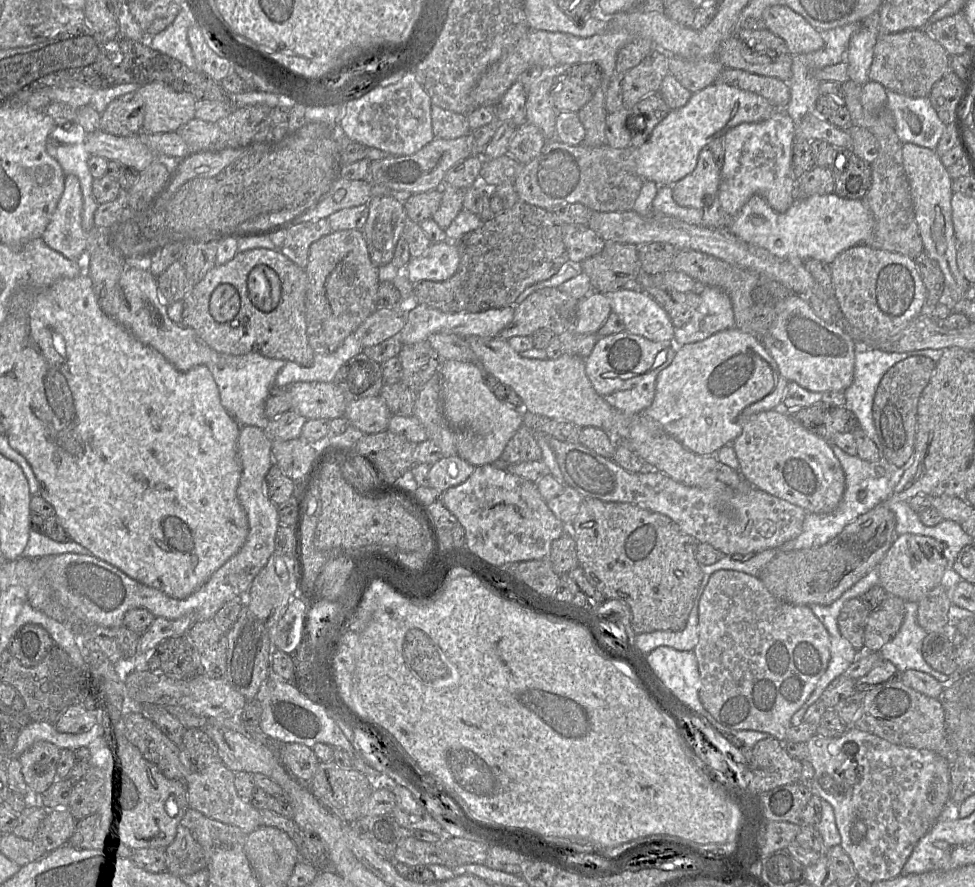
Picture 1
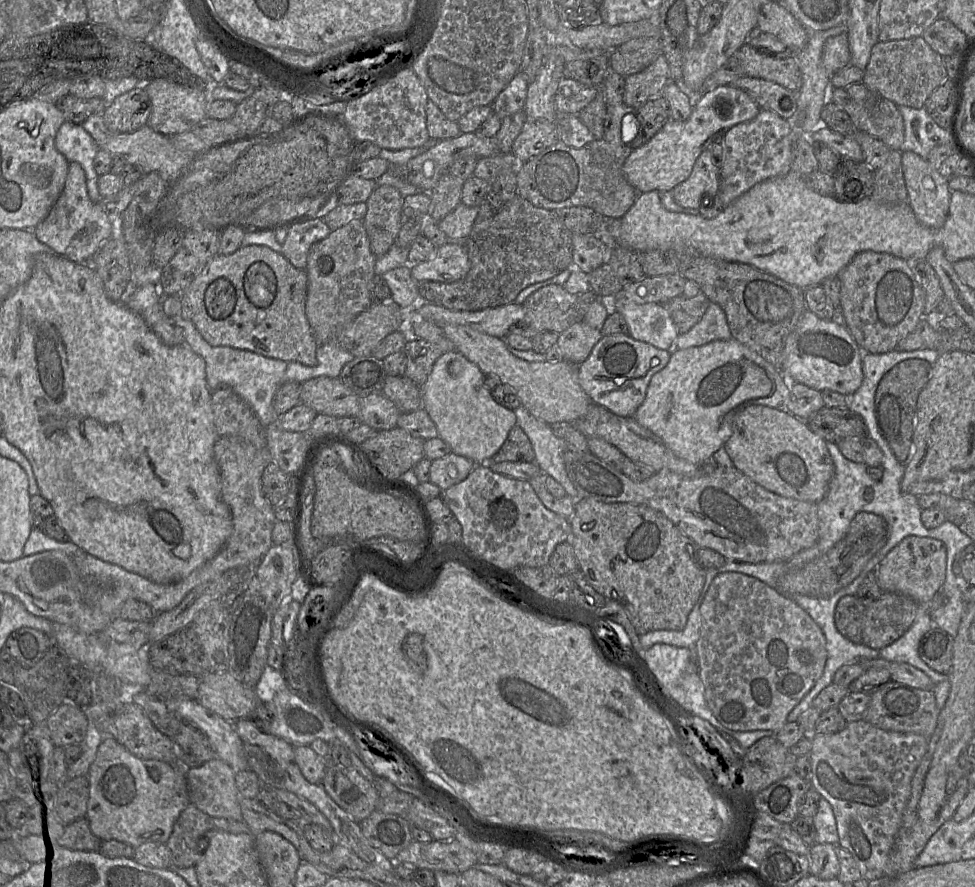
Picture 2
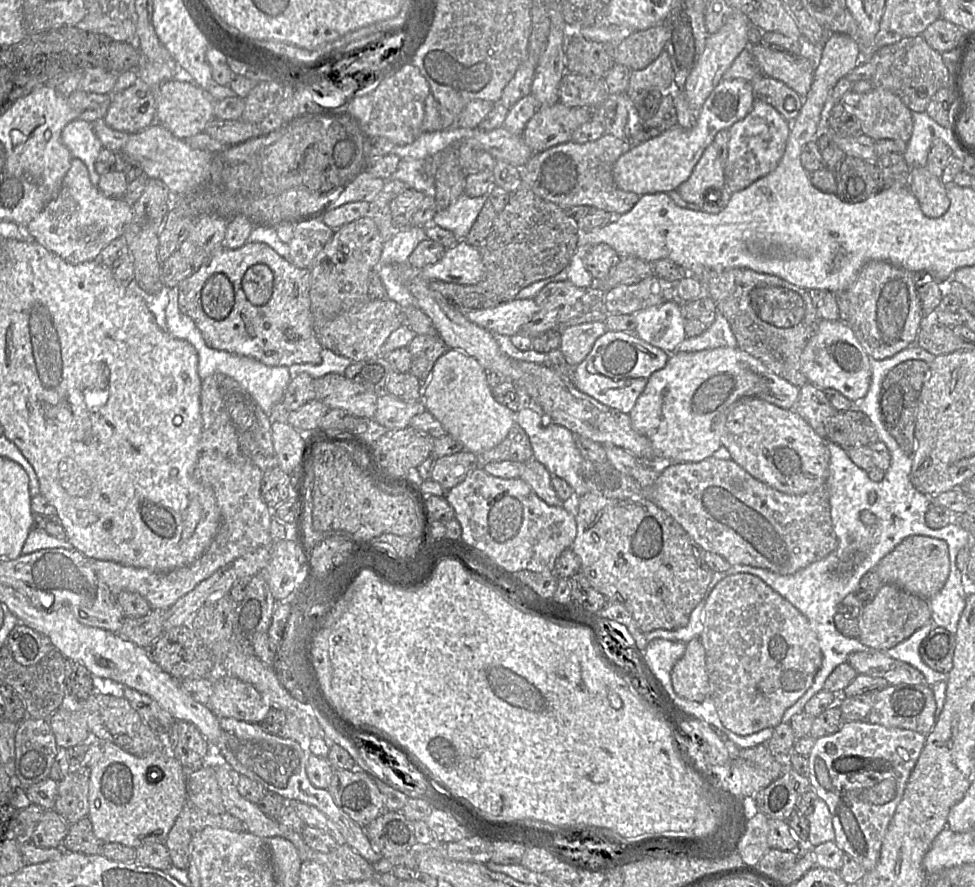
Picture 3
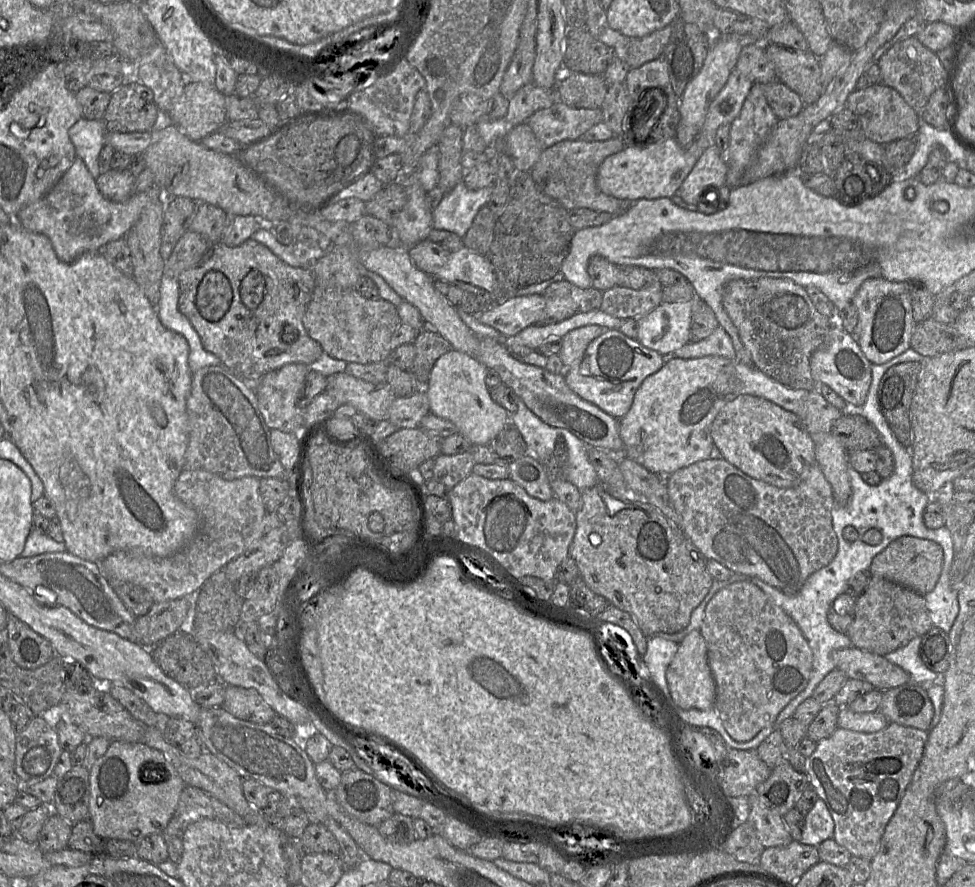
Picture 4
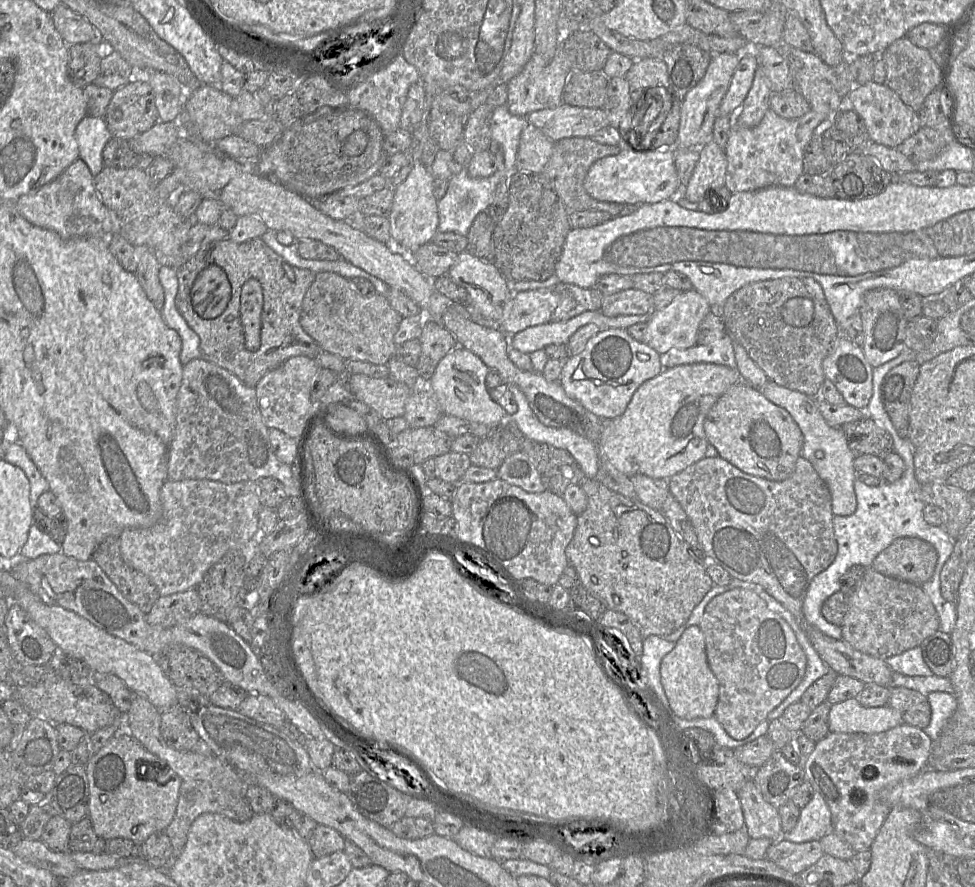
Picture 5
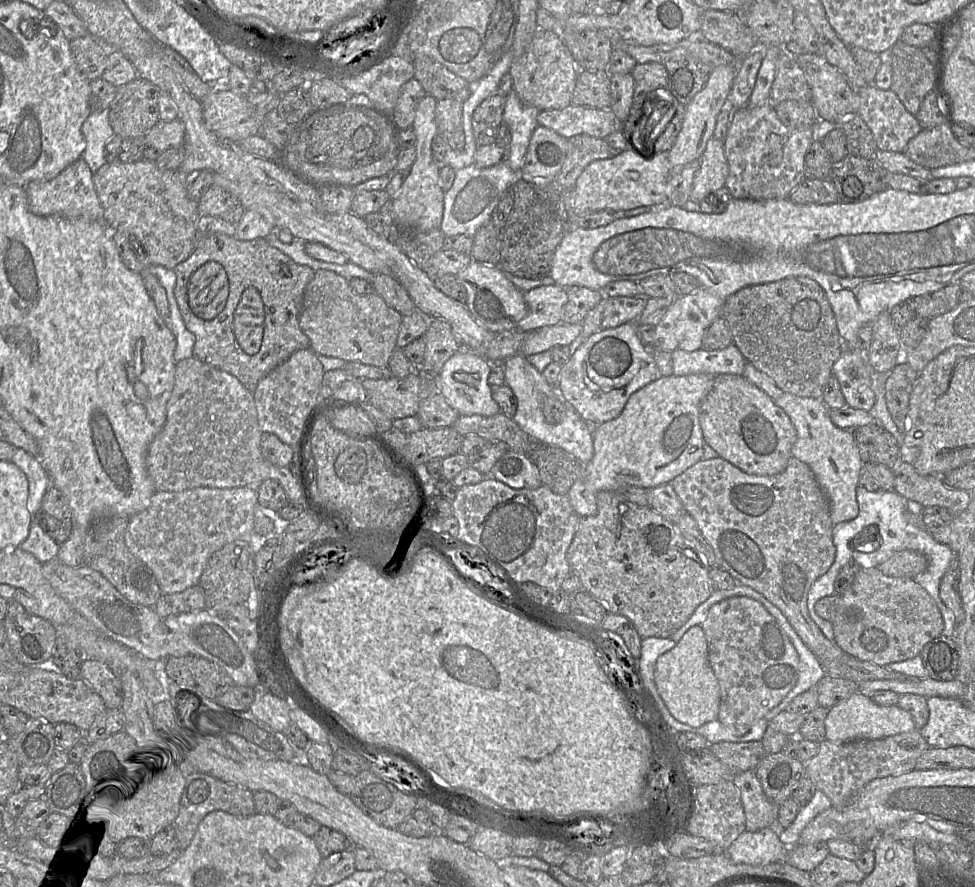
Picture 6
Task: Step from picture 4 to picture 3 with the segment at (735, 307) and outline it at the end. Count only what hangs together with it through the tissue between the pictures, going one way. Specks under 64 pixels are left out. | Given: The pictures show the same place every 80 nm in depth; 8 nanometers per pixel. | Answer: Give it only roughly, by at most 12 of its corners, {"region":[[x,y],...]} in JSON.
{"region":[[705,269],[737,347],[800,388],[820,317],[806,289]]}

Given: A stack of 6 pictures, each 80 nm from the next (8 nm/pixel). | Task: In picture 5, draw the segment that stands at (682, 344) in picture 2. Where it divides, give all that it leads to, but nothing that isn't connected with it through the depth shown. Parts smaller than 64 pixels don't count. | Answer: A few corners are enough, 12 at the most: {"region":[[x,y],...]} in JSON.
{"region":[[728,333],[712,344],[672,348],[662,370],[695,363],[736,368]]}

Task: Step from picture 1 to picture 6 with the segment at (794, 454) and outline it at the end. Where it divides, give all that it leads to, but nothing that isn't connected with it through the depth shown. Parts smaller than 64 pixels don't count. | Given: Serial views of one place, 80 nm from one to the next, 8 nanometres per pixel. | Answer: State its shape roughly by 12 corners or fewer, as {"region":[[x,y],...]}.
{"region":[[744,376],[699,405],[704,443],[743,472],[781,473],[796,430]]}

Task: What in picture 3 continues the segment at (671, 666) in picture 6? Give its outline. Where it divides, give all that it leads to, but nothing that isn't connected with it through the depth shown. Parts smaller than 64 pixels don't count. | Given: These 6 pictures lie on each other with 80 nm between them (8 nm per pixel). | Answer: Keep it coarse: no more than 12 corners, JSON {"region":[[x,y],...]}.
{"region":[[686,643],[672,668],[675,692],[702,702],[710,696],[706,653]]}

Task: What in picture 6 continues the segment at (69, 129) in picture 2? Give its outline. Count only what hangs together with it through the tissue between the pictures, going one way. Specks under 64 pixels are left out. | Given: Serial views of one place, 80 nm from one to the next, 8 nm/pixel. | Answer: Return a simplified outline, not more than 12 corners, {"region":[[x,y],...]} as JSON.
{"region":[[108,109],[92,111],[81,127],[82,159],[92,173],[106,163],[115,135]]}

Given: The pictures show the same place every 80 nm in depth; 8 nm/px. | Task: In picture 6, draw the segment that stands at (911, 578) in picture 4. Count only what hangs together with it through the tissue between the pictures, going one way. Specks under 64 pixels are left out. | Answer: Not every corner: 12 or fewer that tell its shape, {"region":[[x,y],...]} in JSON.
{"region":[[914,550],[896,552],[876,568],[891,577],[914,579],[928,567]]}

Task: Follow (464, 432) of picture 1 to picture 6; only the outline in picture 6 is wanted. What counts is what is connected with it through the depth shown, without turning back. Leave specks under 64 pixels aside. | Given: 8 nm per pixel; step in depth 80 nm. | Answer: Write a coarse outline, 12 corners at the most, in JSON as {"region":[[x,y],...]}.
{"region":[[462,348],[436,376],[461,416],[501,409],[487,381],[491,362]]}

